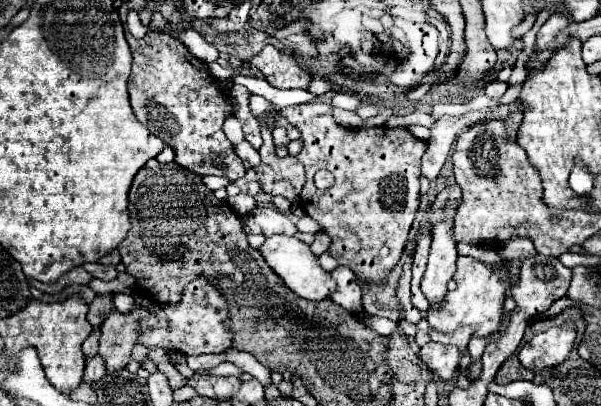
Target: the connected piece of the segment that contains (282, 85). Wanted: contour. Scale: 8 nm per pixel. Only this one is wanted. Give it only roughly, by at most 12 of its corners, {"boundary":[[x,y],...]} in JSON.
{"boundary":[[264,47],[250,59],[278,89],[306,89],[312,79],[292,55]]}

